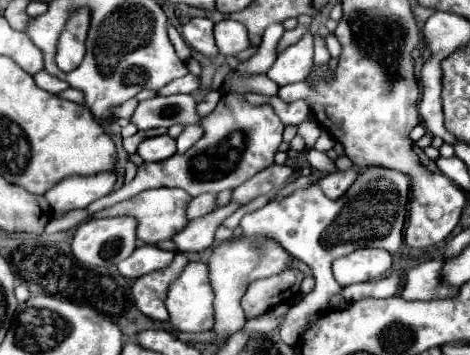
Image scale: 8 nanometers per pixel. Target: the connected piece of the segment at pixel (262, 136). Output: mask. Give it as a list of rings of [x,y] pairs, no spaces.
[[[224,94],[216,110],[200,120],[200,126],[204,128],[202,138],[182,154],[176,152],[174,156],[162,162],[144,162],[138,154],[134,154],[132,160],[136,164],[142,164],[138,168],[136,178],[130,184],[124,184],[120,190],[112,192],[110,196],[92,202],[88,206],[90,214],[108,208],[120,200],[132,198],[148,188],[182,188],[190,196],[200,196],[204,192],[218,194],[222,190],[234,190],[260,170],[274,164],[274,156],[282,144],[284,130],[284,124],[274,114],[272,106],[252,106],[244,100],[244,96],[238,94]]]

